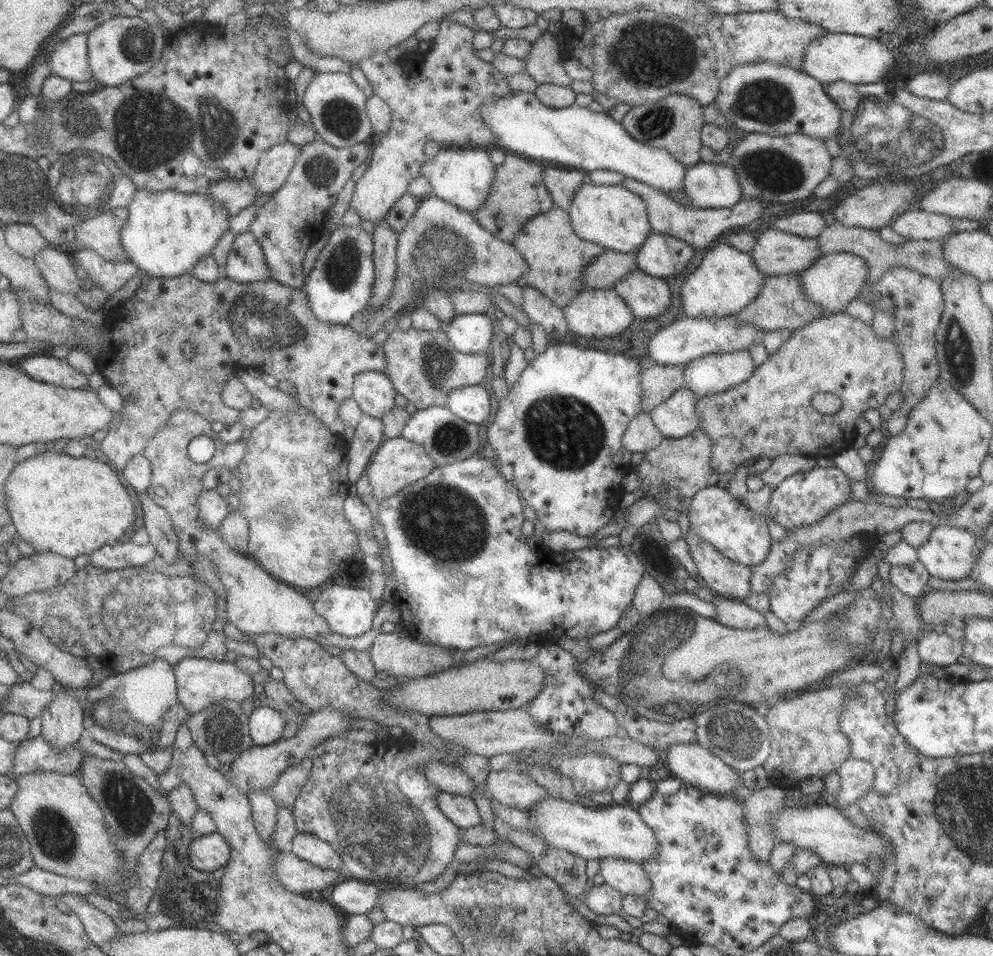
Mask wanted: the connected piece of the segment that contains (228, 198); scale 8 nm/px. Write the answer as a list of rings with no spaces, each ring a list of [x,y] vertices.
[[[221,179],[205,192],[215,200],[221,201],[230,216],[236,215],[246,206],[252,205],[256,198],[255,188],[251,186],[249,179]]]

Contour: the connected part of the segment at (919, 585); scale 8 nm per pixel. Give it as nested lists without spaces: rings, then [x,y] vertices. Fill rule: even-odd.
[[[918,560],[910,565],[891,566],[888,572],[889,583],[905,596],[919,598],[931,587],[932,579]]]

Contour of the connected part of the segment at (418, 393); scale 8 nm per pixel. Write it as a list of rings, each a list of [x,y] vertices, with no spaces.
[[[412,326],[406,331],[397,327],[382,344],[386,360],[386,375],[395,393],[414,404],[416,410],[429,406],[446,406],[451,391],[462,386],[482,384],[487,370],[485,353],[463,354],[457,352],[445,332],[417,330]]]

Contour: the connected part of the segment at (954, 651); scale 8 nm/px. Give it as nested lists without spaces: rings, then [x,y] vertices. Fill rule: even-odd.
[[[939,631],[924,632],[915,643],[921,662],[931,666],[947,667],[957,663],[957,659],[963,654],[961,640],[954,640]]]

